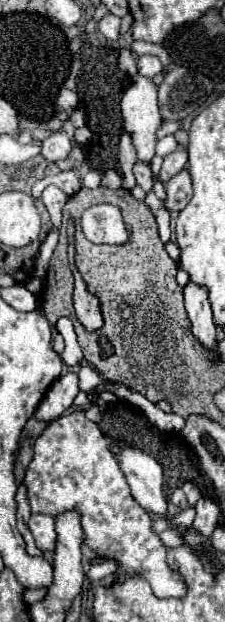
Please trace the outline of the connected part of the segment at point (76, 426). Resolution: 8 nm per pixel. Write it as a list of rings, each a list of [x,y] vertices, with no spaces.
[[[73,413],[55,419],[37,439],[35,455],[25,473],[31,513],[59,515],[67,509],[81,513],[85,543],[105,559],[119,561],[117,579],[141,575],[149,581],[157,597],[183,597],[187,585],[167,567],[167,547],[151,531],[151,519],[143,507],[131,497],[125,475],[121,473],[113,453],[109,451],[111,439],[101,429],[87,421],[83,413]]]

